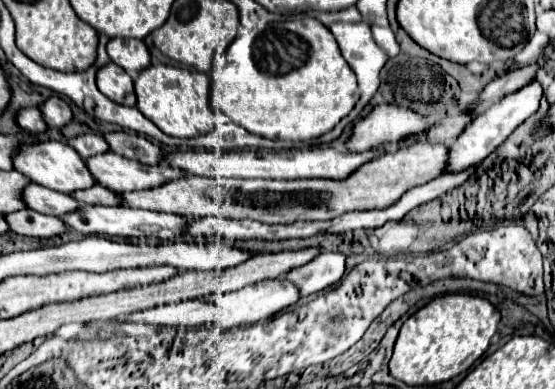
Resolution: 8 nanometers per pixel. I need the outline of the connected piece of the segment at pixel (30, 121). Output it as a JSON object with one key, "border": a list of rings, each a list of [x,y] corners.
{"border":[[[24,109],[22,113],[18,113],[18,125],[30,133],[44,133],[48,129],[40,109]]]}

